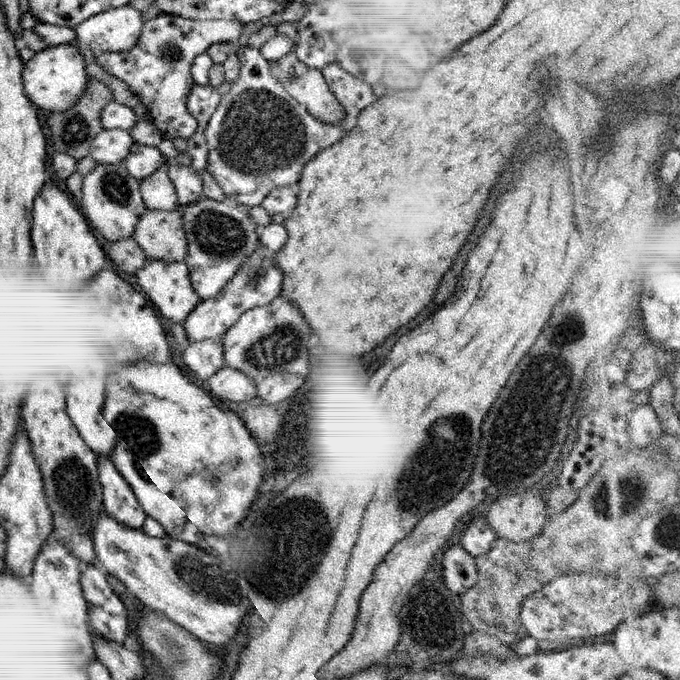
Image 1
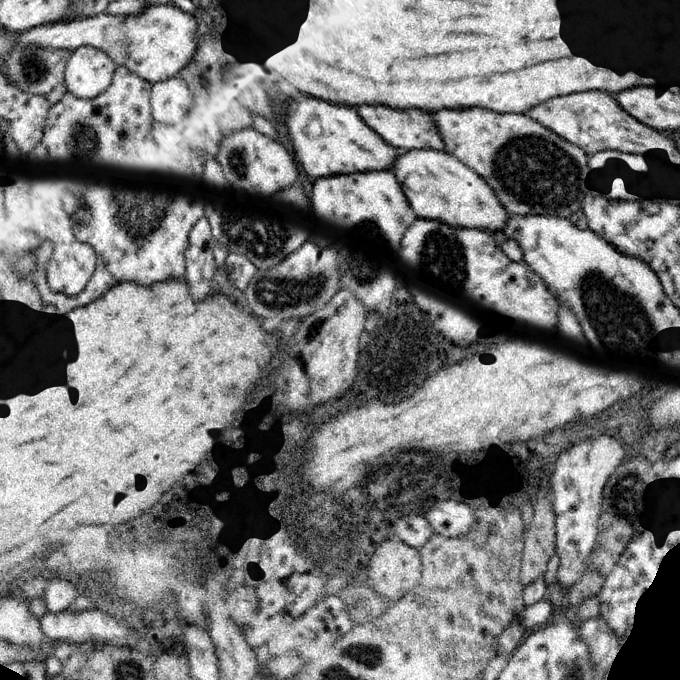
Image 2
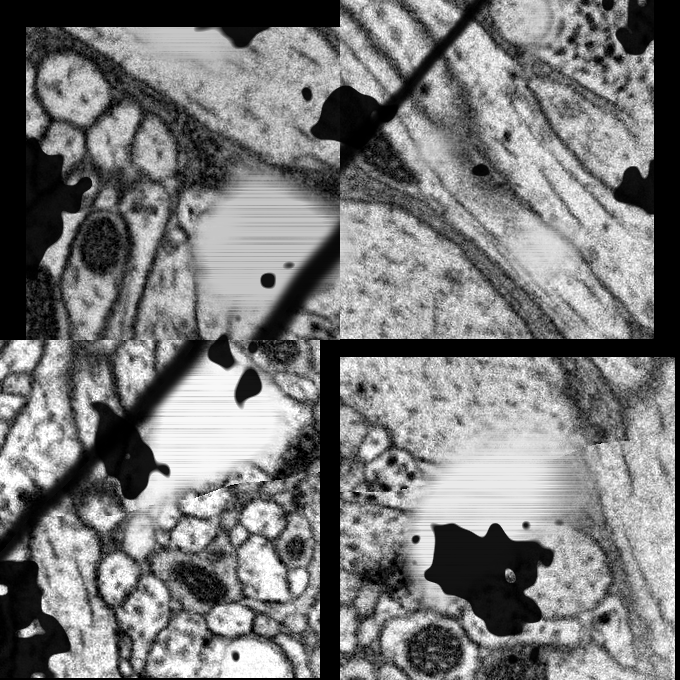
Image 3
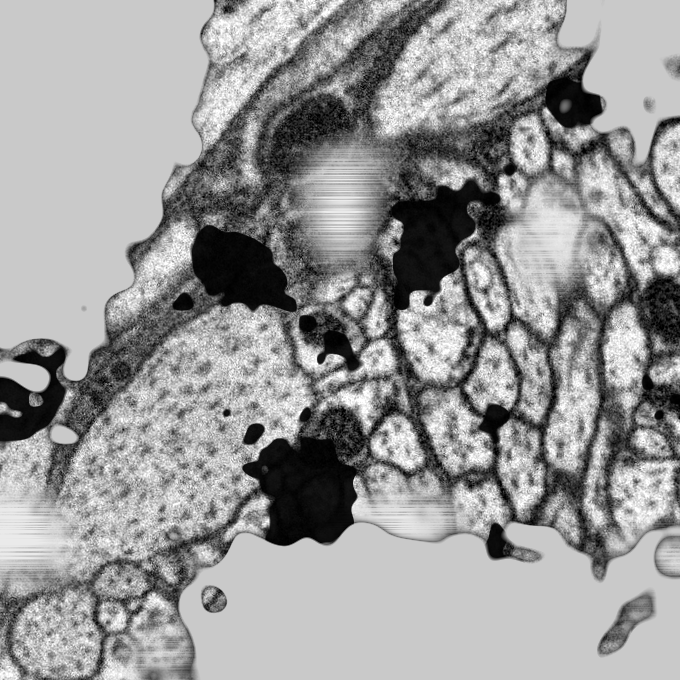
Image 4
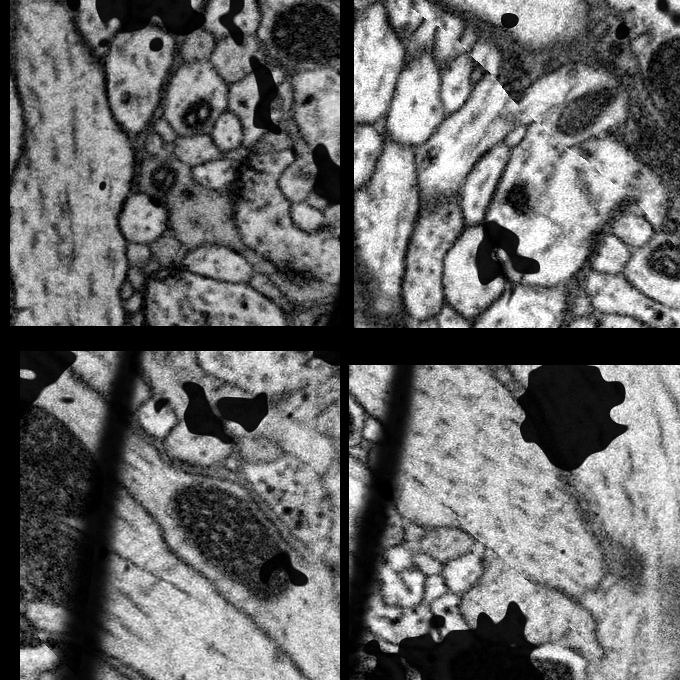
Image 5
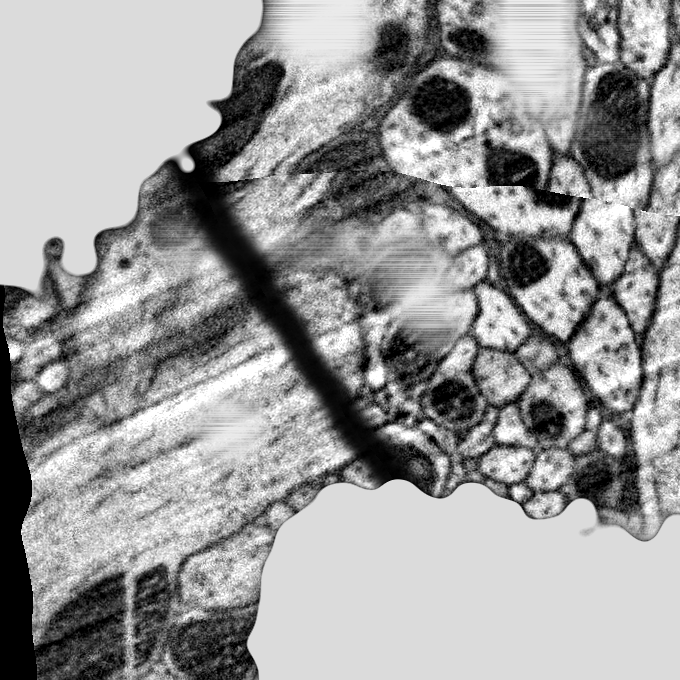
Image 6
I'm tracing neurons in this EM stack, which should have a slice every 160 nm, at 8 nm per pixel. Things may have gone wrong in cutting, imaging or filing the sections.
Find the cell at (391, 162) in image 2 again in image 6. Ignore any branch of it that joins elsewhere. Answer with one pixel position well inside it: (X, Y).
(604, 349)

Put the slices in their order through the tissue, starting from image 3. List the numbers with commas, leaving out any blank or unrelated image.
3, 4, 5, 1, 6, 2

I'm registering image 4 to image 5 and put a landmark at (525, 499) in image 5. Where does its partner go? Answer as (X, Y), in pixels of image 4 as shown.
(83, 511)

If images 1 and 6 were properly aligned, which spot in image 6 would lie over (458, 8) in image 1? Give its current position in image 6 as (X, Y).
(232, 559)

